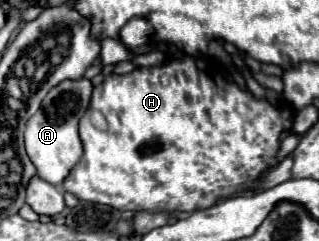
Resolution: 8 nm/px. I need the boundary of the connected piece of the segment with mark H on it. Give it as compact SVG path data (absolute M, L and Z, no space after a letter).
M183 56L181 60L167 60L161 66L153 68L135 68L131 74L119 76L119 74L109 74L103 84L95 86L93 98L89 104L89 110L99 110L105 120L107 120L107 130L97 130L91 120L89 112L81 118L79 124L79 136L83 140L83 158L71 168L67 180L63 180L61 188L65 192L75 194L79 200L85 202L95 202L95 204L107 204L117 210L149 210L149 212L191 212L191 210L203 210L209 208L217 202L217 198L229 198L235 192L251 190L261 174L269 170L269 166L275 166L275 154L279 150L279 134L283 130L293 128L293 110L291 106L271 106L267 100L257 100L249 90L241 90L237 84L229 82L225 74L217 68L217 64L203 60L203 58L193 58L193 56Z

